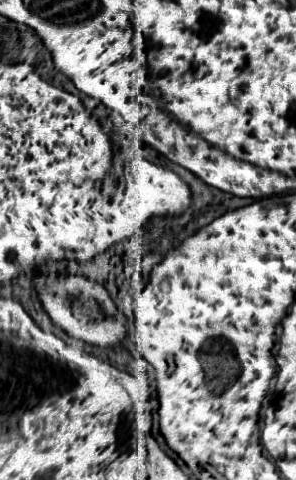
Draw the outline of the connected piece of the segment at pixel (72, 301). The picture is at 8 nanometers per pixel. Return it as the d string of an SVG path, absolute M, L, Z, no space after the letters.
M37 276L33 278L33 282L37 286L39 300L45 312L69 336L95 346L103 346L103 348L115 348L127 338L127 318L123 312L117 310L109 292L103 286L83 276L67 276L67 278Z

